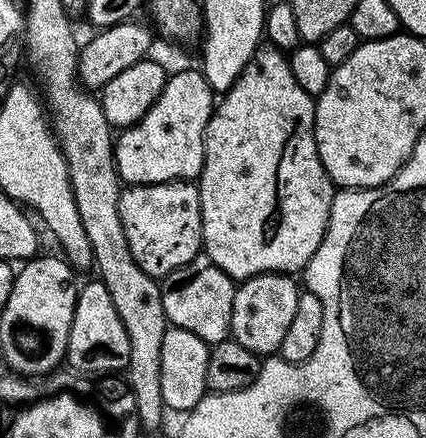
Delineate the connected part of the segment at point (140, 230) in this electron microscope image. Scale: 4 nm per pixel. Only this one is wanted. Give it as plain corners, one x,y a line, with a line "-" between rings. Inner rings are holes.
193,181
126,186
119,197
119,221
123,221
123,233
127,233
131,257
135,257
143,273
158,281
187,265
203,247
201,192

